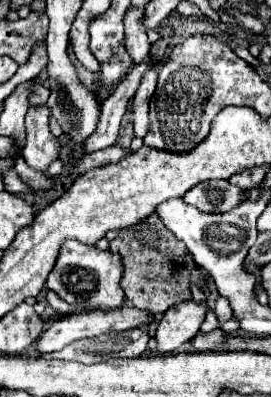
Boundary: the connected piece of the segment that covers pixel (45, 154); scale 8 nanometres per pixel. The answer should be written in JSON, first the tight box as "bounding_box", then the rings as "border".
{"bounding_box":[22,105,60,171],"border":[[[46,105],[30,107],[26,113],[26,145],[22,157],[36,171],[46,171],[60,153],[60,143],[48,129],[48,119],[50,109]]]}

